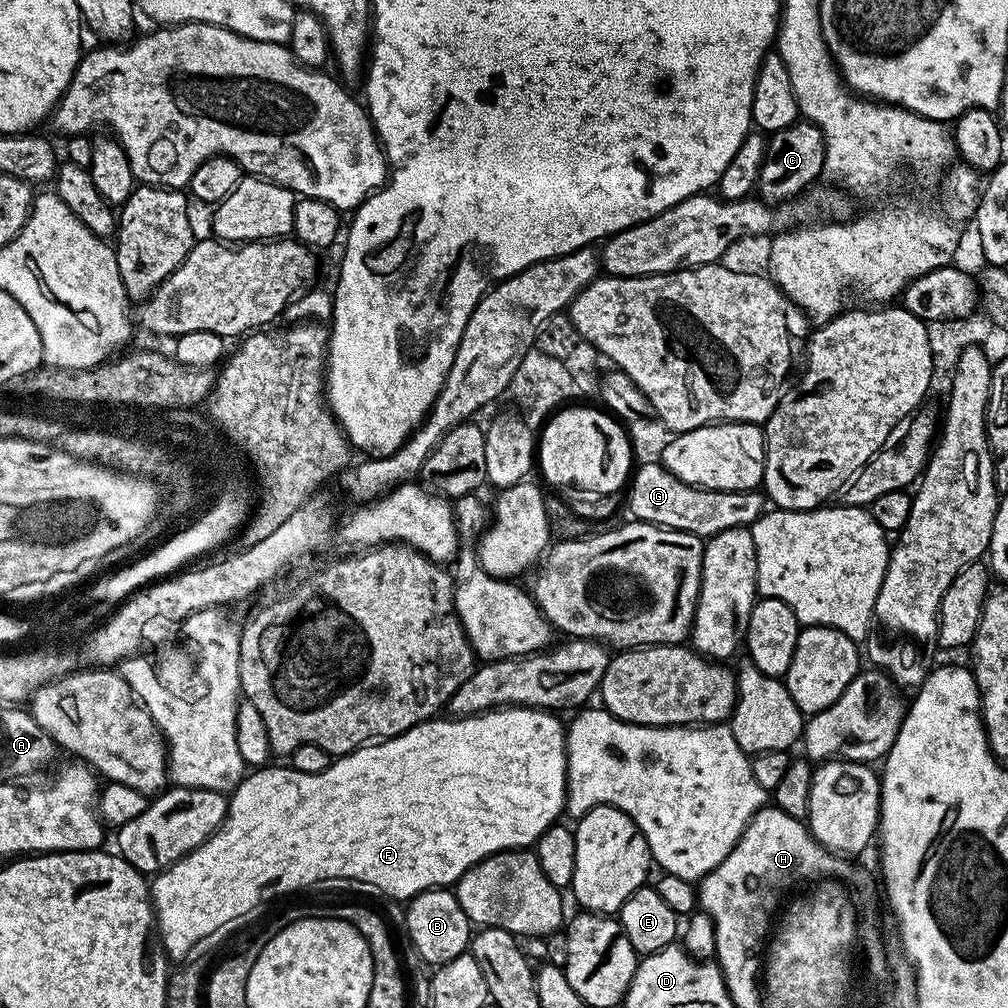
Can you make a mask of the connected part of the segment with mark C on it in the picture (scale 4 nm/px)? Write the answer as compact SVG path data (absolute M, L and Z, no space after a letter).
M797 122L786 126L786 130L771 133L767 142L758 185L759 199L772 206L788 202L799 197L803 188L808 188L816 179L821 179L824 170L824 135L818 125Z

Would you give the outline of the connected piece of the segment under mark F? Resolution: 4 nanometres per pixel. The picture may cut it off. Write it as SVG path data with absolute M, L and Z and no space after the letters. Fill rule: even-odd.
M501 708L477 716L443 718L444 720L433 718L415 724L402 734L369 743L365 747L357 748L355 752L333 759L332 765L322 770L322 774L302 774L290 766L265 766L249 771L231 793L228 813L220 823L220 829L202 846L198 846L180 860L175 860L164 871L155 873L151 881L152 907L158 925L158 935L169 961L183 961L189 955L187 952L199 940L214 935L223 924L254 911L263 900L280 896L283 892L296 892L299 888L308 888L311 884L322 883L323 880L357 880L360 884L373 884L378 891L385 892L401 902L407 902L419 892L444 890L455 885L456 881L462 878L462 874L466 874L466 870L470 870L495 852L531 849L540 839L540 835L561 819L560 812L562 816L568 798L568 741L565 725L562 720L560 724L556 716L559 715L543 708Z

